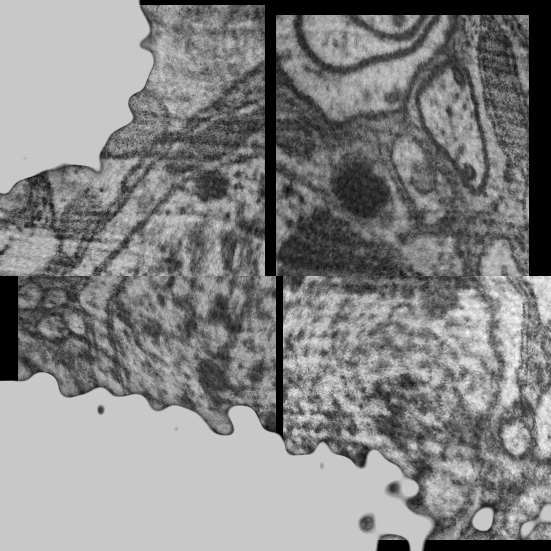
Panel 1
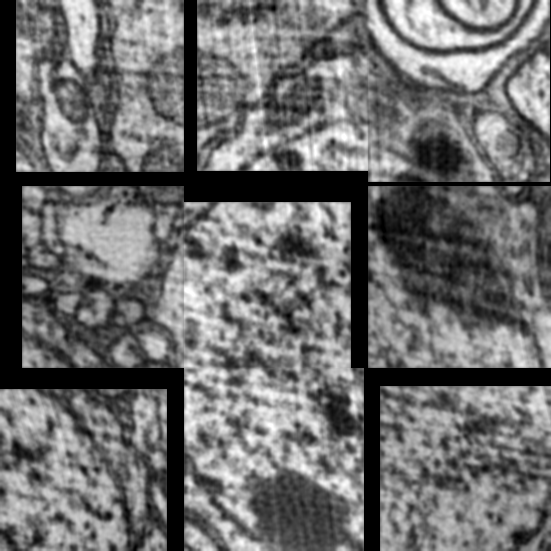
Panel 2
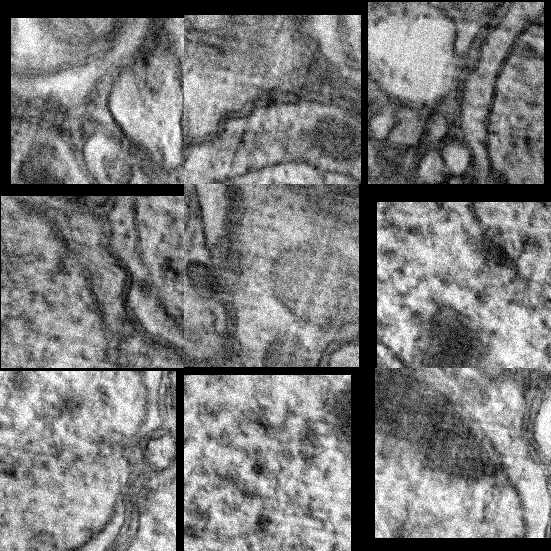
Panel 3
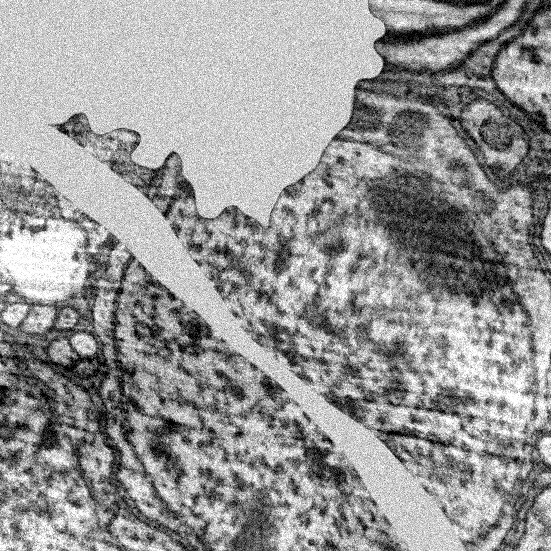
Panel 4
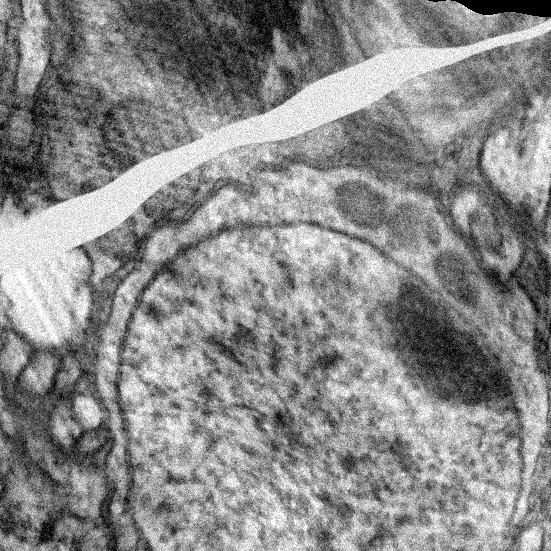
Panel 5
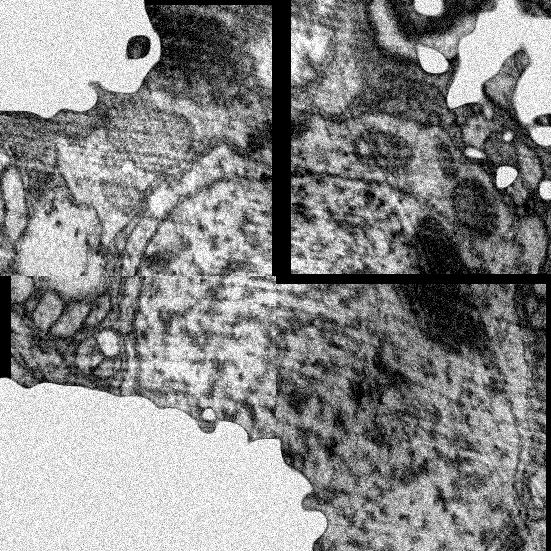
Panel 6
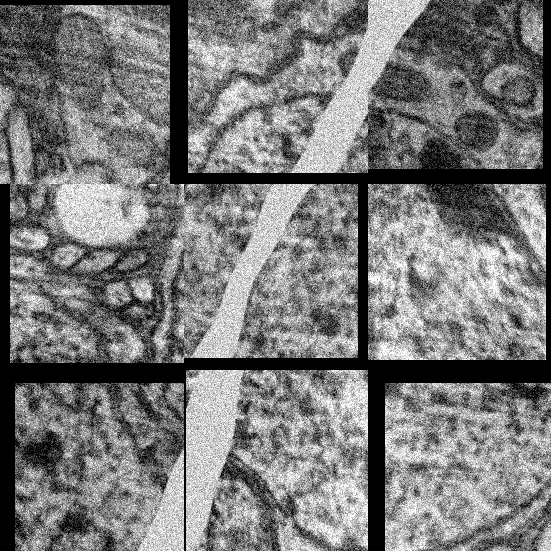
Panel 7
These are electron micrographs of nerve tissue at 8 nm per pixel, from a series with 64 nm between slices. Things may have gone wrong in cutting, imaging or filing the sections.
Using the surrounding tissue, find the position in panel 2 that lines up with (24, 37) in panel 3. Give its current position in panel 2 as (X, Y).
(420, 5)

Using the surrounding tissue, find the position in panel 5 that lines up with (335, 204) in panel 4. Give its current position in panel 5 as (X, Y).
(326, 319)

